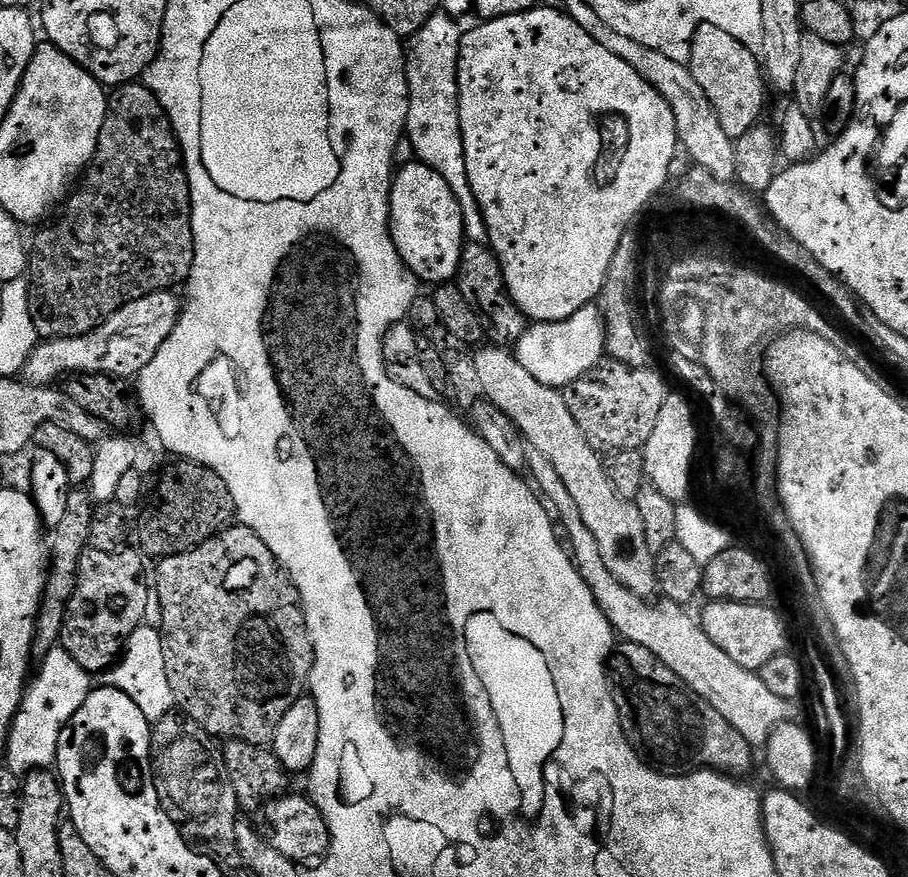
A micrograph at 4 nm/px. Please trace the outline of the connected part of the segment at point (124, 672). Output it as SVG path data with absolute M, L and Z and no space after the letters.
M143 624L136 628L128 639L123 658L118 665L107 672L99 673L94 680L95 687L111 687L126 693L142 714L146 715L149 723L155 724L162 717L175 709L175 696L170 689L169 678L165 668L165 650L161 631Z

